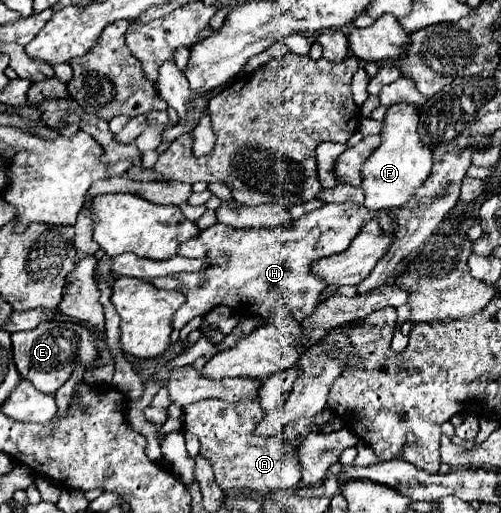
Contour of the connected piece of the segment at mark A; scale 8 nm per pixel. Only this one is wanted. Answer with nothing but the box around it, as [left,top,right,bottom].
[183,398,313,496]

